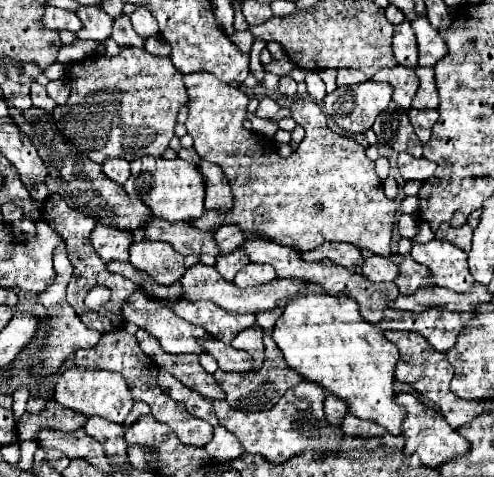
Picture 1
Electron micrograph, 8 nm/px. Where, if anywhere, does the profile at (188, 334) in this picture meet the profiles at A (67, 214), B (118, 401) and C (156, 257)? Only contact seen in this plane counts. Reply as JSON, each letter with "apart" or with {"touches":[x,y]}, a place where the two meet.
{"A":{"touches":[134,292]},"B":"apart","C":"apart"}

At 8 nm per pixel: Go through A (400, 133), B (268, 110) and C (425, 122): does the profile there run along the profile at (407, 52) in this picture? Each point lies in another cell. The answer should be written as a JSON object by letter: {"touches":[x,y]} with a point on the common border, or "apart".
{"A":"apart","B":"apart","C":"apart"}

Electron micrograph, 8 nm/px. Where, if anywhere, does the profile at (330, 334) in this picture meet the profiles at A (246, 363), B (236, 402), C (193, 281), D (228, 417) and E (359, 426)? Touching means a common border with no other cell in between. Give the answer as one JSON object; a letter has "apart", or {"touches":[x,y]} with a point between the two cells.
{"A":"apart","B":{"touches":[282,354]},"C":{"touches":[289,299]},"D":{"touches":[314,382]},"E":{"touches":[367,419]}}

